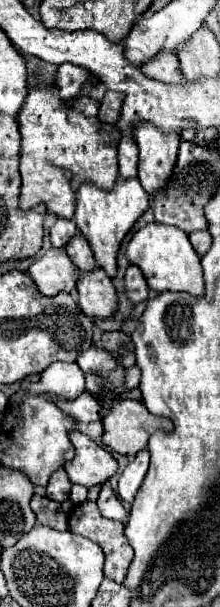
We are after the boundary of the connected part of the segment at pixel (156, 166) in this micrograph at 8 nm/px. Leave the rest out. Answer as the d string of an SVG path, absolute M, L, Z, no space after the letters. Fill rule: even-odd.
M139 123L133 129L139 147L139 181L149 195L157 195L167 187L179 151L179 135L161 135L151 123Z

